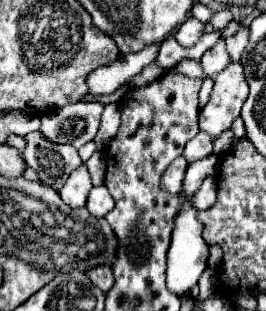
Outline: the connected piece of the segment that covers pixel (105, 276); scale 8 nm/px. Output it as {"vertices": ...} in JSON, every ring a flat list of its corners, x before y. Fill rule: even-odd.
{"vertices":[[102,267,102,269,92,269,92,273,88,273,90,281,106,295,112,287,114,287,114,275,110,267]]}

